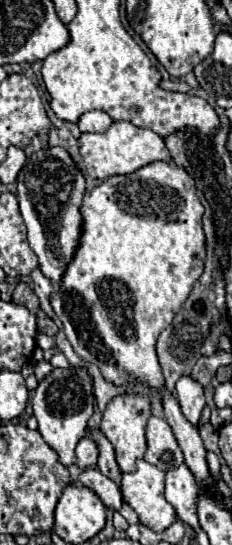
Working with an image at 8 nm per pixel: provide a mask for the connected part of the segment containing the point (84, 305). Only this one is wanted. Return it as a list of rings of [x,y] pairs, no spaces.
[[[152,162],[132,174],[124,174],[124,176],[110,176],[106,178],[102,184],[98,184],[92,192],[88,192],[84,196],[84,202],[80,206],[80,214],[82,214],[82,230],[80,230],[80,238],[78,238],[78,248],[74,252],[72,262],[68,264],[60,286],[52,292],[50,296],[50,304],[56,312],[56,316],[62,320],[64,324],[64,332],[74,348],[74,352],[84,360],[84,362],[92,362],[100,368],[102,376],[108,382],[114,384],[126,384],[130,380],[144,380],[148,386],[154,388],[162,388],[164,386],[164,378],[160,372],[160,364],[156,358],[156,340],[160,336],[160,332],[172,324],[176,312],[180,310],[180,306],[186,302],[192,284],[200,278],[202,268],[204,268],[204,258],[206,258],[206,250],[204,250],[204,232],[202,232],[202,214],[204,208],[200,204],[200,200],[196,198],[196,186],[192,176],[188,176],[188,172],[184,172],[182,168],[176,168],[176,164],[168,164],[168,162]]]

